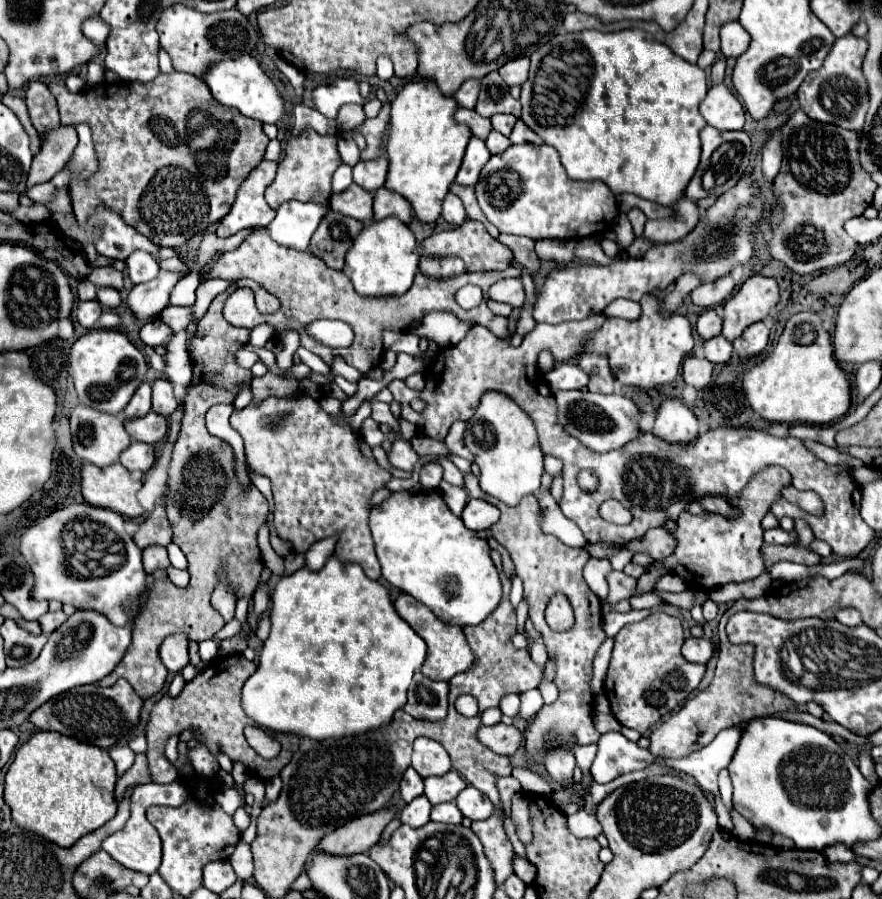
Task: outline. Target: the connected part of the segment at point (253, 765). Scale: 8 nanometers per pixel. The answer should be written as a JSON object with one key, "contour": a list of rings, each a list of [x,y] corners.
{"contour":[[[242,653],[218,657],[212,663],[208,663],[206,669],[200,675],[196,675],[190,683],[186,683],[186,687],[182,689],[182,693],[176,699],[164,695],[154,705],[154,709],[150,713],[150,721],[146,725],[146,745],[148,745],[146,757],[148,757],[148,771],[150,771],[150,781],[152,783],[162,785],[162,783],[176,781],[176,777],[178,777],[176,769],[164,757],[164,743],[170,735],[180,735],[186,729],[196,731],[196,741],[206,745],[212,751],[212,755],[216,755],[218,747],[220,747],[232,761],[242,761],[250,775],[256,775],[264,781],[276,777],[282,771],[282,767],[288,765],[288,761],[292,759],[292,753],[298,749],[300,737],[292,737],[292,733],[278,733],[278,741],[282,745],[282,751],[274,759],[260,757],[246,743],[244,727],[254,725],[254,721],[246,717],[246,713],[240,705],[240,689],[244,687],[246,679],[254,671],[256,671],[256,663],[242,657]]]}

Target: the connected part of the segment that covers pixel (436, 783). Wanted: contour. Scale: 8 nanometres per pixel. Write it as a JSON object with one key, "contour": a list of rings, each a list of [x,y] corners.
{"contour":[[[448,771],[442,777],[424,779],[424,785],[424,795],[428,797],[428,801],[432,805],[440,805],[446,801],[454,801],[456,795],[466,787],[466,781],[456,771]]]}

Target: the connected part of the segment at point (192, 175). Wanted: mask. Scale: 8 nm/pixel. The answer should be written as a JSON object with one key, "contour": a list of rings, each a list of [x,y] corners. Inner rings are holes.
{"contour":[[[160,73],[148,83],[104,81],[100,87],[86,87],[80,93],[68,93],[66,85],[58,81],[46,83],[56,97],[62,125],[90,125],[100,161],[100,169],[92,179],[76,179],[70,185],[74,217],[82,223],[98,203],[106,203],[112,211],[116,209],[128,225],[152,239],[158,247],[180,247],[210,223],[226,217],[244,177],[248,177],[248,173],[262,161],[270,141],[264,135],[260,121],[240,115],[238,109],[220,105],[208,91],[206,83],[190,73]]]}

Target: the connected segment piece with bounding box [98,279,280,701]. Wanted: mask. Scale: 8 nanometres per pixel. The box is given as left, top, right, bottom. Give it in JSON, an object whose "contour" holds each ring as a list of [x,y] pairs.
{"contour":[[[241,279],[228,287],[224,293],[216,295],[206,315],[200,319],[196,335],[190,343],[192,359],[192,381],[182,397],[182,423],[176,443],[172,445],[172,455],[168,463],[166,481],[166,513],[174,531],[174,543],[184,551],[188,559],[188,571],[192,575],[186,589],[176,587],[170,579],[156,579],[148,591],[146,603],[136,617],[132,645],[116,669],[98,681],[100,687],[112,687],[120,677],[128,679],[134,691],[146,701],[156,695],[166,681],[166,675],[146,675],[146,669],[160,671],[162,661],[158,657],[158,647],[166,635],[186,633],[190,641],[212,639],[224,627],[224,619],[210,605],[210,595],[218,583],[218,565],[228,569],[232,585],[236,585],[238,597],[248,597],[256,589],[256,581],[262,571],[262,555],[258,547],[258,529],[266,523],[270,505],[266,497],[254,485],[240,485],[234,481],[234,451],[222,439],[212,437],[204,427],[206,411],[216,403],[232,405],[240,387],[252,381],[250,369],[236,363],[236,351],[250,343],[250,329],[234,327],[222,317],[222,307],[226,297],[240,287],[249,287],[254,292],[258,310],[263,314],[279,310],[280,302],[262,286],[251,279]]]}

